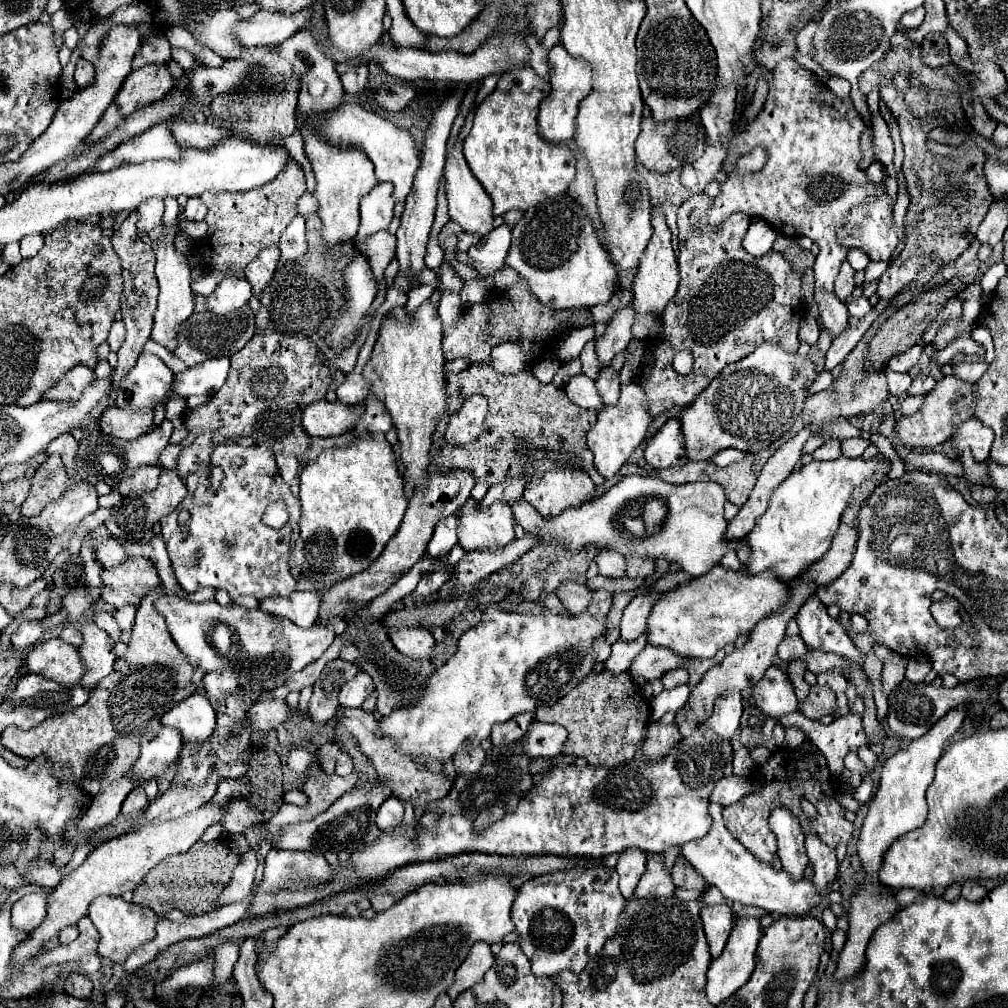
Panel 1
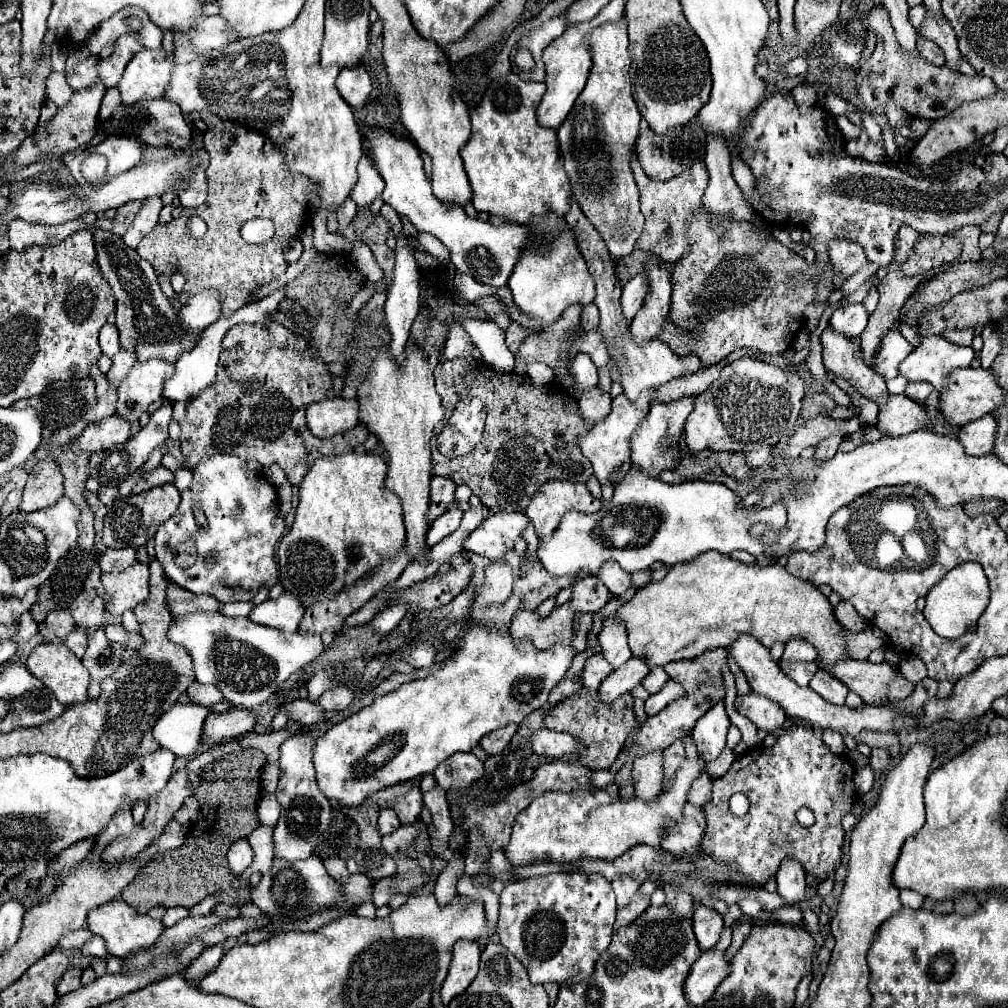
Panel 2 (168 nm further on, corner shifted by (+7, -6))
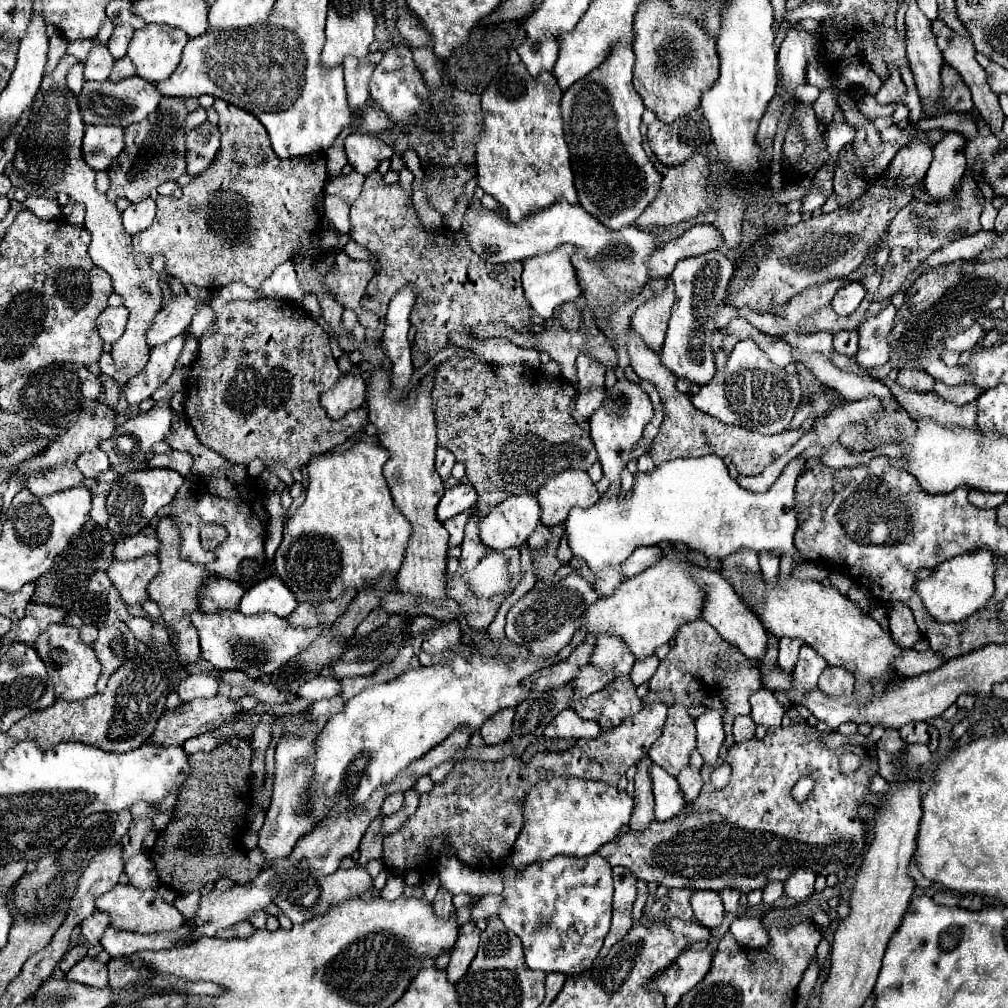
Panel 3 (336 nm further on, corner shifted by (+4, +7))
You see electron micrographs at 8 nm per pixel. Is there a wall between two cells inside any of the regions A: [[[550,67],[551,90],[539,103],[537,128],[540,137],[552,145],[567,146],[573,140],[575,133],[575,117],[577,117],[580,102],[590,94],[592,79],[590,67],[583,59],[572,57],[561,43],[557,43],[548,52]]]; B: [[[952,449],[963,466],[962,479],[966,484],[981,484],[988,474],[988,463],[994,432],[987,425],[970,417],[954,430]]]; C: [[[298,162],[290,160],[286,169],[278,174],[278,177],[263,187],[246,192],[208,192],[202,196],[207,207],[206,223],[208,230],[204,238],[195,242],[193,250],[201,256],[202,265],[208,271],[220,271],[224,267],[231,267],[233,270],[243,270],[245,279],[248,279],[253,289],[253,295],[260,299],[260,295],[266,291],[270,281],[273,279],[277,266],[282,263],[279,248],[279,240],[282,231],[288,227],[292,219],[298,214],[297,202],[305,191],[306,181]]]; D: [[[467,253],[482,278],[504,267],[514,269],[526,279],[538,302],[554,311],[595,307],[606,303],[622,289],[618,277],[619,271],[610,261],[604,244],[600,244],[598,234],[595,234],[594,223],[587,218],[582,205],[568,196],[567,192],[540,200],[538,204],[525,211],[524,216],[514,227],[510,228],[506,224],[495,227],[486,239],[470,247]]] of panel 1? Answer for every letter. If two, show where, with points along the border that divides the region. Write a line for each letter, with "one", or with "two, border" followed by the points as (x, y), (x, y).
A: one
B: two, border (959, 457), (967, 451), (976, 461), (988, 460)
C: two, border (278, 244), (262, 248), (243, 270)
D: two, border (511, 228), (509, 248), (504, 257), (505, 266)

